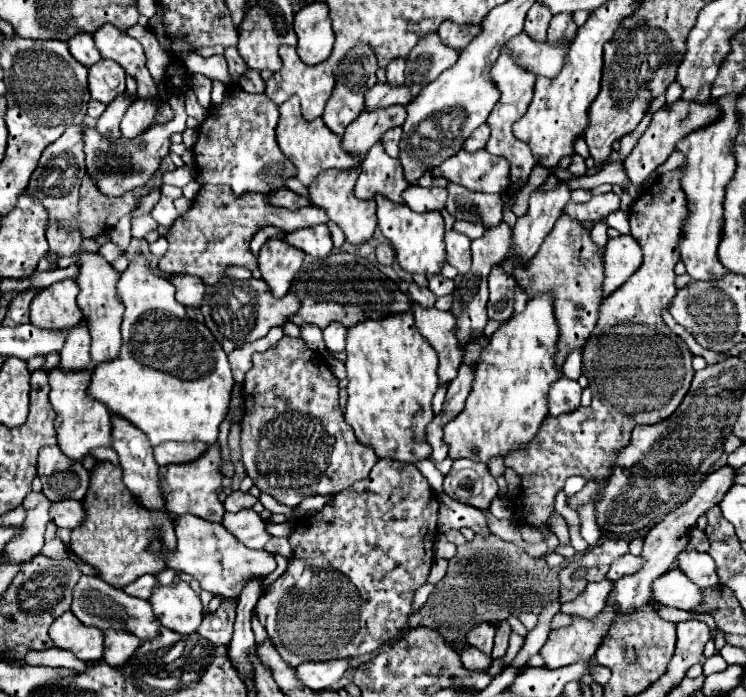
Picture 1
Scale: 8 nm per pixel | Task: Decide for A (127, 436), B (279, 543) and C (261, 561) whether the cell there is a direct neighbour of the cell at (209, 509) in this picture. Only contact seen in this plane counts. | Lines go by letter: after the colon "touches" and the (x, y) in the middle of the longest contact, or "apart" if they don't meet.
A: touches (160, 489)
B: apart
C: touches (198, 517)

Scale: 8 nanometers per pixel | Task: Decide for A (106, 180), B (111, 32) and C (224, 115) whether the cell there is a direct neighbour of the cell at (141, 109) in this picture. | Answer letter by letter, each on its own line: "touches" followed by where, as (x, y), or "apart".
A: touches (138, 134)
B: touches (147, 97)
C: apart

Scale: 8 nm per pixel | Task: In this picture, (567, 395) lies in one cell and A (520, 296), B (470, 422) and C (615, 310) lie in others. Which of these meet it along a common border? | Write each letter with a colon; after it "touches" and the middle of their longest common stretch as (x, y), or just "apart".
A: apart
B: touches (548, 392)
C: touches (564, 412)

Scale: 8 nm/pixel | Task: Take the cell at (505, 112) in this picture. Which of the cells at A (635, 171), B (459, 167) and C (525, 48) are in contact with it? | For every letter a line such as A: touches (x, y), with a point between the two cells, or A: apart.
A: apart
B: touches (506, 159)
C: touches (518, 64)

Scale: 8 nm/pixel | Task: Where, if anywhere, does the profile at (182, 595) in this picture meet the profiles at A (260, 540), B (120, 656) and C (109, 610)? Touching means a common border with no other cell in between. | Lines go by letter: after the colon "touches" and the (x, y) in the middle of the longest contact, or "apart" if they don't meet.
A: apart
B: apart
C: touches (154, 613)

